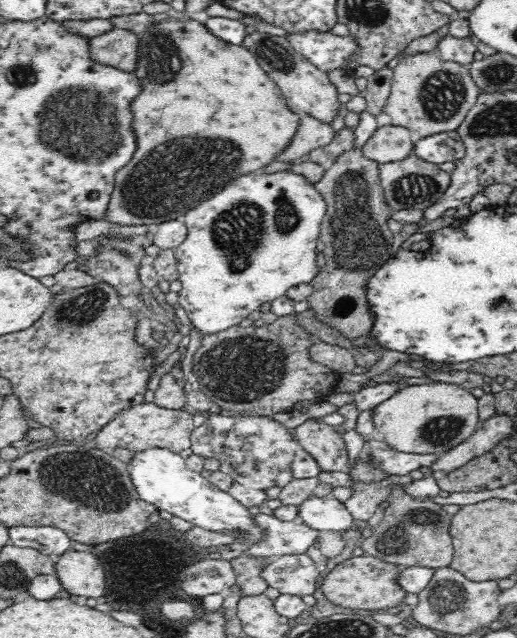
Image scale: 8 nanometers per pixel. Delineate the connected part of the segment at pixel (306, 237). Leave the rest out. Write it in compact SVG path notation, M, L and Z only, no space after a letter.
M288 171L274 174L252 172L240 176L228 188L203 200L182 216L186 238L173 249L178 280L182 283L178 307L184 309L192 326L202 334L201 342L206 336L238 326L263 304L271 304L284 296L289 288L311 282L320 268L316 254L320 248L318 236L326 206L315 185L308 183L304 176Z

